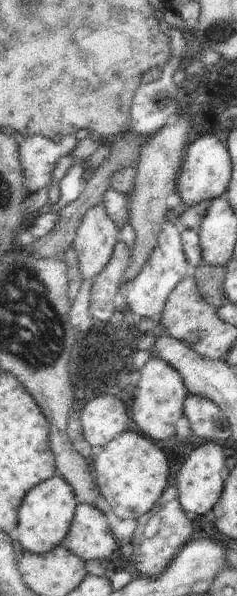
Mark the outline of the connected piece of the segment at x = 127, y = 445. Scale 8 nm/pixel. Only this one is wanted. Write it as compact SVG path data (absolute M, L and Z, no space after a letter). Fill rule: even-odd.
M127 430L98 448L94 457L94 477L100 493L118 518L138 520L160 500L171 483L166 454L148 437Z

